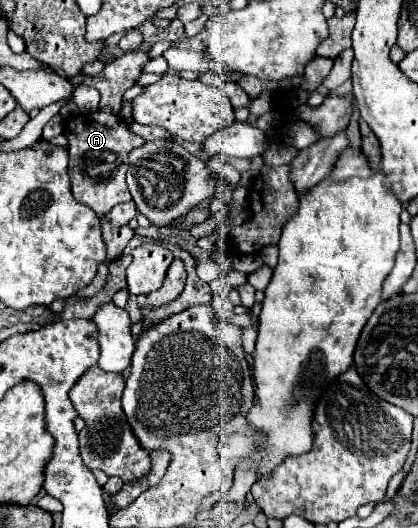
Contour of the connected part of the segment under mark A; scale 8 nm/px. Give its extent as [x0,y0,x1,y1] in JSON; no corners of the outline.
[65,111,145,217]

